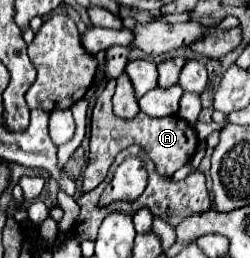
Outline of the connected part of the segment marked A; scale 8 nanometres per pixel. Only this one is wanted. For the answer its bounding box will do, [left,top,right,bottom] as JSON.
[82,80,198,192]

